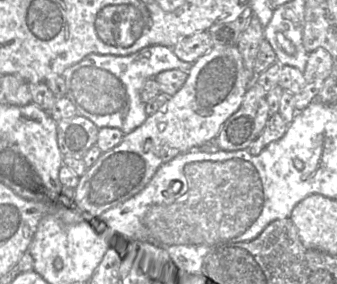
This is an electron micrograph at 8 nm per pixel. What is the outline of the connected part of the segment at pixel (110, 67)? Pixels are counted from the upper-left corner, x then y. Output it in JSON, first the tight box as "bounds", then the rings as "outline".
{"bounds":[62,45,192,134],"outline":[[[152,45],[129,55],[92,53],[62,74],[66,83],[65,97],[73,103],[79,115],[91,120],[98,128],[116,127],[127,134],[141,126],[149,116],[140,98],[145,82],[166,70],[188,72],[192,64],[179,59],[172,48],[164,45]]]}

